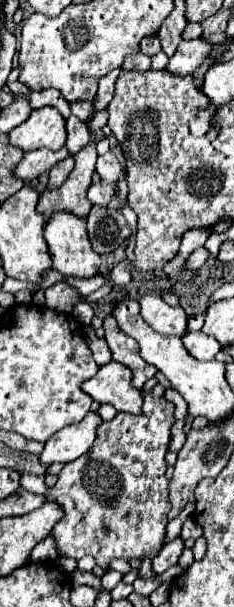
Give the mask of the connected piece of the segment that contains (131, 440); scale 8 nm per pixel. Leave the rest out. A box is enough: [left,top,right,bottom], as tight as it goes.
[20,389,174,571]

